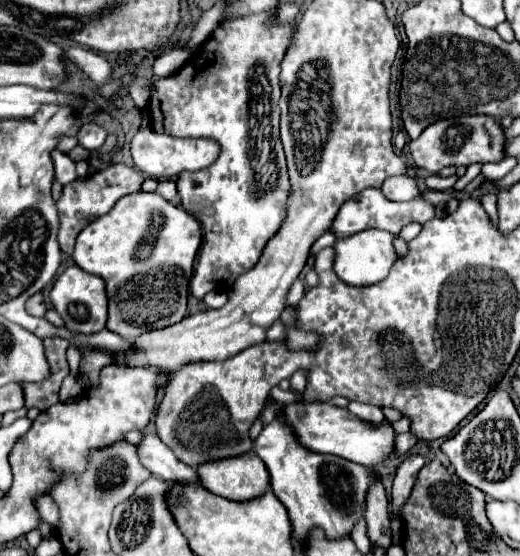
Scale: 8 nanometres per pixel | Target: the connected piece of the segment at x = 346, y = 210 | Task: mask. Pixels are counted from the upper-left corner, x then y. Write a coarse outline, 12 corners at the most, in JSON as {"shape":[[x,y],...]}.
{"shape":[[368,188],[342,204],[330,232],[348,238],[366,228],[396,234],[434,218],[422,198],[390,202]]}

